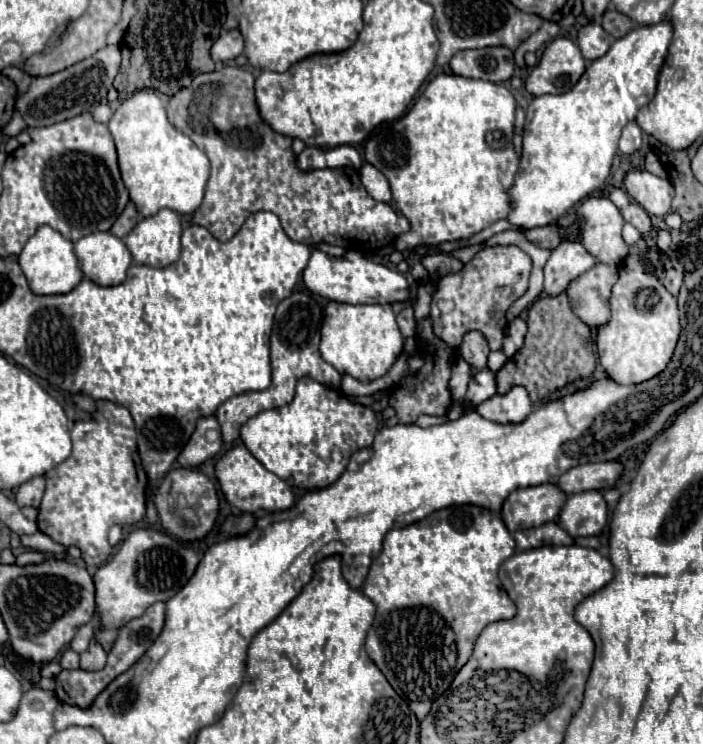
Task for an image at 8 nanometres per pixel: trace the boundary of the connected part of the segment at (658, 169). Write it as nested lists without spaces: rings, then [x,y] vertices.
[[[648,151],[648,153],[646,153],[646,163],[644,163],[644,167],[646,167],[650,173],[658,175],[658,177],[666,177],[666,171],[664,171],[664,167],[660,165],[658,157],[656,157],[652,151]]]

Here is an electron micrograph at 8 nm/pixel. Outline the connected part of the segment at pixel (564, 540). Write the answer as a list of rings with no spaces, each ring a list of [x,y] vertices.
[[[544,523],[534,529],[518,531],[514,533],[514,539],[516,539],[518,551],[544,547],[544,545],[572,545],[574,543],[574,539],[564,529],[560,529],[556,523]]]

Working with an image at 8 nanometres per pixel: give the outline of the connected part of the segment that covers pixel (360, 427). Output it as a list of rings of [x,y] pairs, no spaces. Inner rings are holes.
[[[304,377],[298,381],[292,403],[278,407],[278,409],[262,411],[242,425],[242,443],[268,471],[272,471],[274,475],[278,475],[290,485],[312,491],[312,489],[324,489],[332,485],[346,469],[352,453],[356,453],[358,449],[370,447],[376,433],[378,433],[378,417],[370,407],[352,403],[340,391],[328,389],[320,385],[318,381]]]

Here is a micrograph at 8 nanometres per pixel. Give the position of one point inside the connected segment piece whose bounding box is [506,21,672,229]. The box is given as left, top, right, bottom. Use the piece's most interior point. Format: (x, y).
(570, 141)

